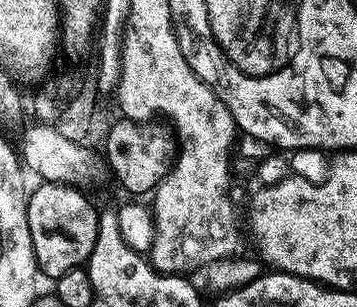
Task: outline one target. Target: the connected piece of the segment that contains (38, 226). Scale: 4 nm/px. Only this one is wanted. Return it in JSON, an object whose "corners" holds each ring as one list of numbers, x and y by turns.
{"corners":[[42,182,29,191,27,200,28,223,32,232,33,247,39,268,53,280,64,276,64,272,85,267,90,261,90,253,96,244,99,211,85,198,81,189,63,186,61,182]]}

